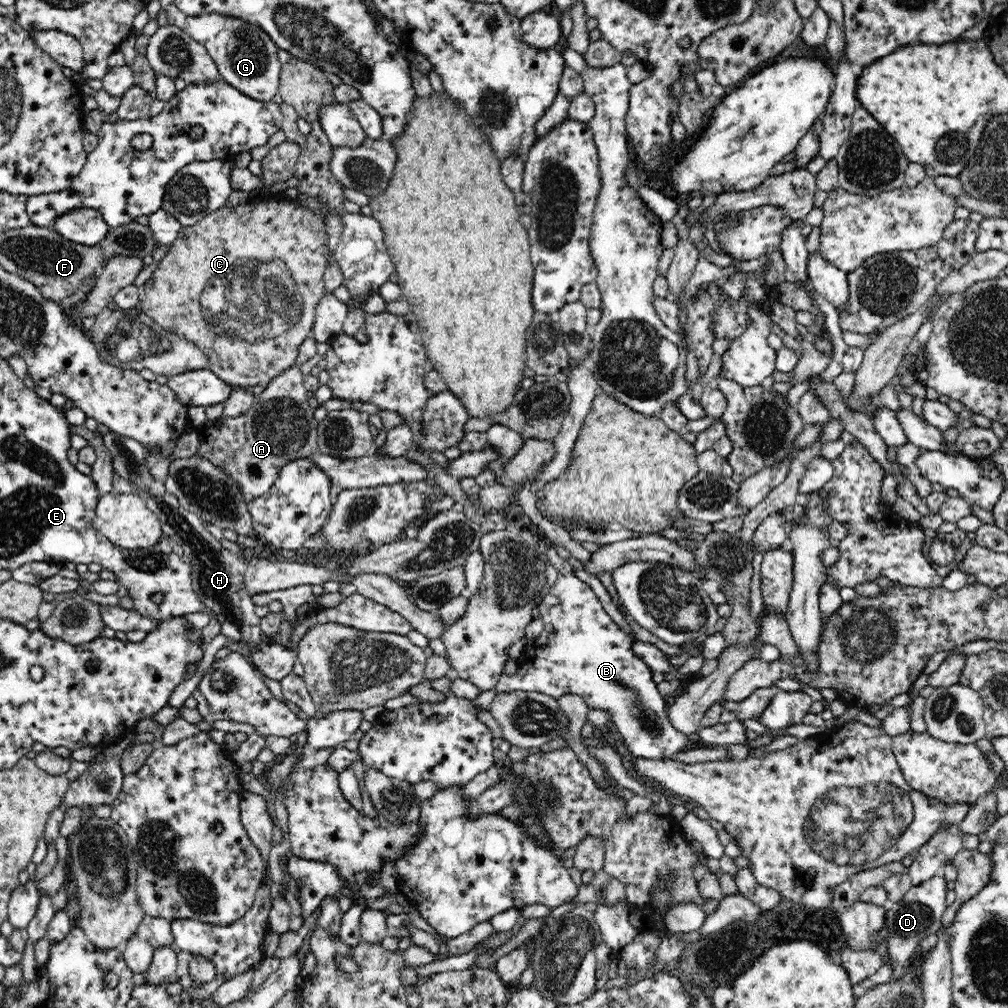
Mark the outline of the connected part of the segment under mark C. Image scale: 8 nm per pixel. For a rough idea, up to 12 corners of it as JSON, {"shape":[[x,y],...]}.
{"shape":[[261,192],[183,226],[137,310],[264,387],[311,335],[322,219]]}

